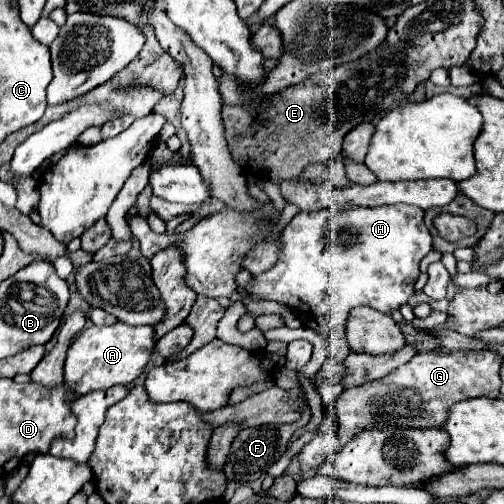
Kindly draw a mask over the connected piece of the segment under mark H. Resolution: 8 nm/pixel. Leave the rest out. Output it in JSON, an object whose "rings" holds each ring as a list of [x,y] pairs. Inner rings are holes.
{"rings":[[[392,204],[392,206],[378,206],[378,208],[344,208],[342,212],[336,212],[336,214],[330,214],[330,210],[322,210],[322,212],[310,212],[310,214],[294,216],[290,220],[290,224],[286,224],[286,228],[282,230],[282,256],[280,256],[280,260],[268,272],[262,272],[258,276],[252,276],[250,284],[246,286],[246,292],[248,294],[254,294],[254,296],[258,296],[262,300],[274,300],[274,302],[282,302],[282,304],[290,306],[299,316],[304,326],[320,332],[324,336],[326,344],[332,348],[328,360],[334,364],[336,376],[342,378],[344,376],[342,362],[352,352],[345,338],[346,322],[350,315],[350,310],[354,306],[370,306],[370,308],[376,308],[376,310],[382,310],[382,312],[390,312],[392,308],[400,308],[402,304],[406,304],[408,298],[414,294],[414,282],[416,282],[416,278],[420,274],[420,260],[432,250],[432,236],[428,232],[428,228],[424,226],[424,220],[422,218],[424,218],[424,212],[420,208],[410,206],[410,204]]]}

